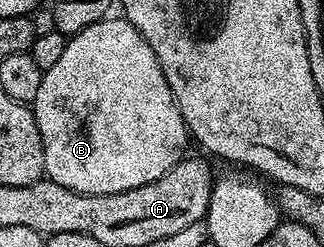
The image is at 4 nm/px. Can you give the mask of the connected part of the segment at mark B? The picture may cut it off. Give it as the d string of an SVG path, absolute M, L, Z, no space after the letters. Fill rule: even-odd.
M108 17L89 25L89 29L81 29L81 33L70 36L65 45L65 53L54 63L53 69L44 71L41 77L41 89L37 89L37 97L33 104L37 129L43 138L43 152L45 153L45 165L43 166L46 178L51 179L57 185L65 185L65 189L73 189L77 193L89 193L90 195L104 195L105 193L121 193L129 189L137 189L141 185L149 185L157 181L173 165L184 158L183 151L189 144L189 132L185 121L181 117L181 109L177 109L177 101L169 89L169 81L165 81L165 73L161 73L161 65L149 49L145 37L133 29L133 25L126 17Z

